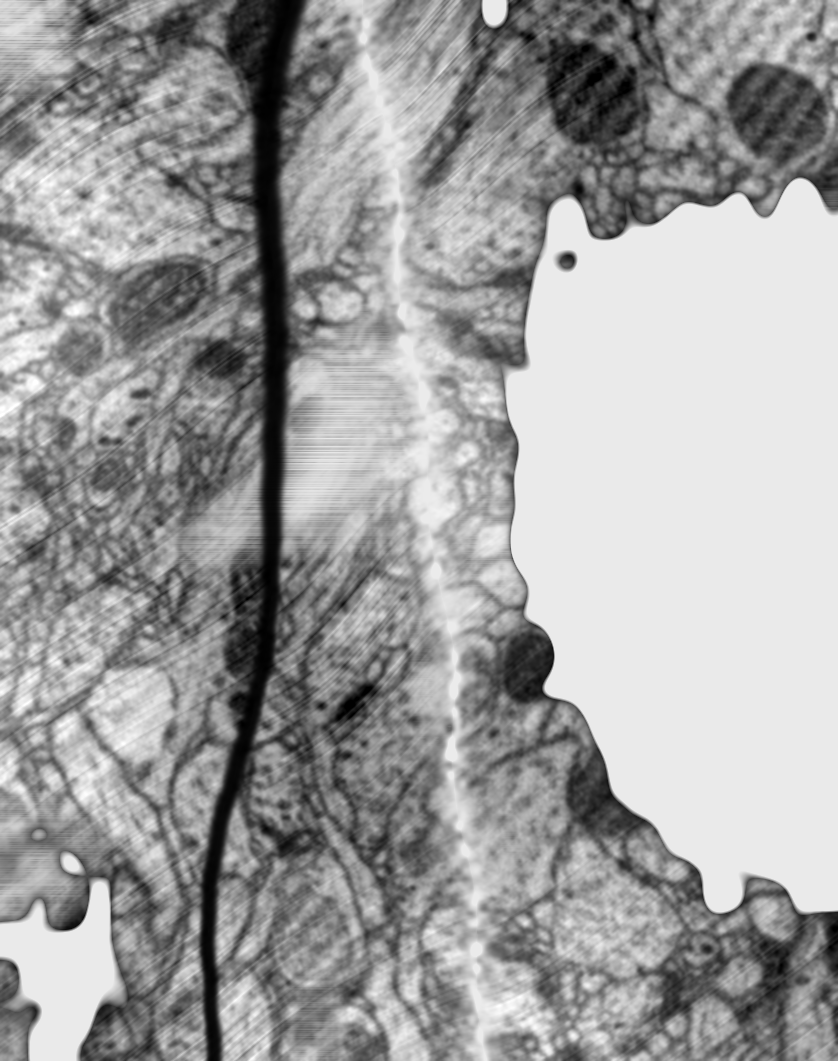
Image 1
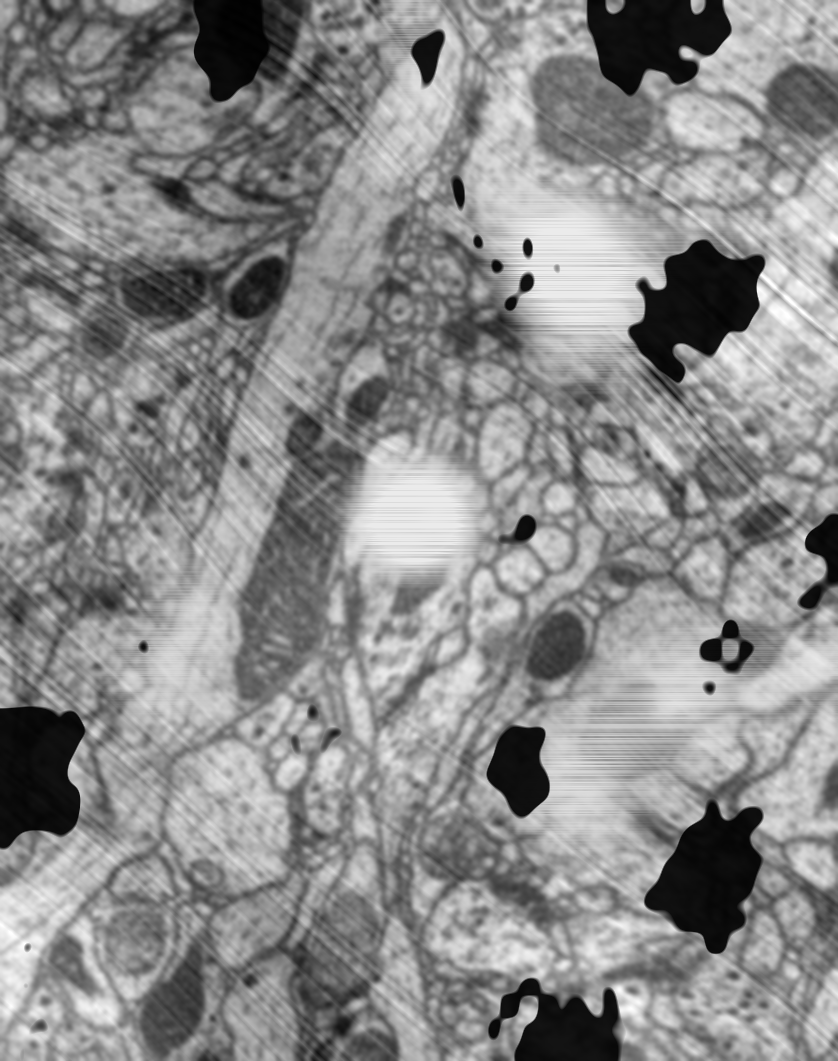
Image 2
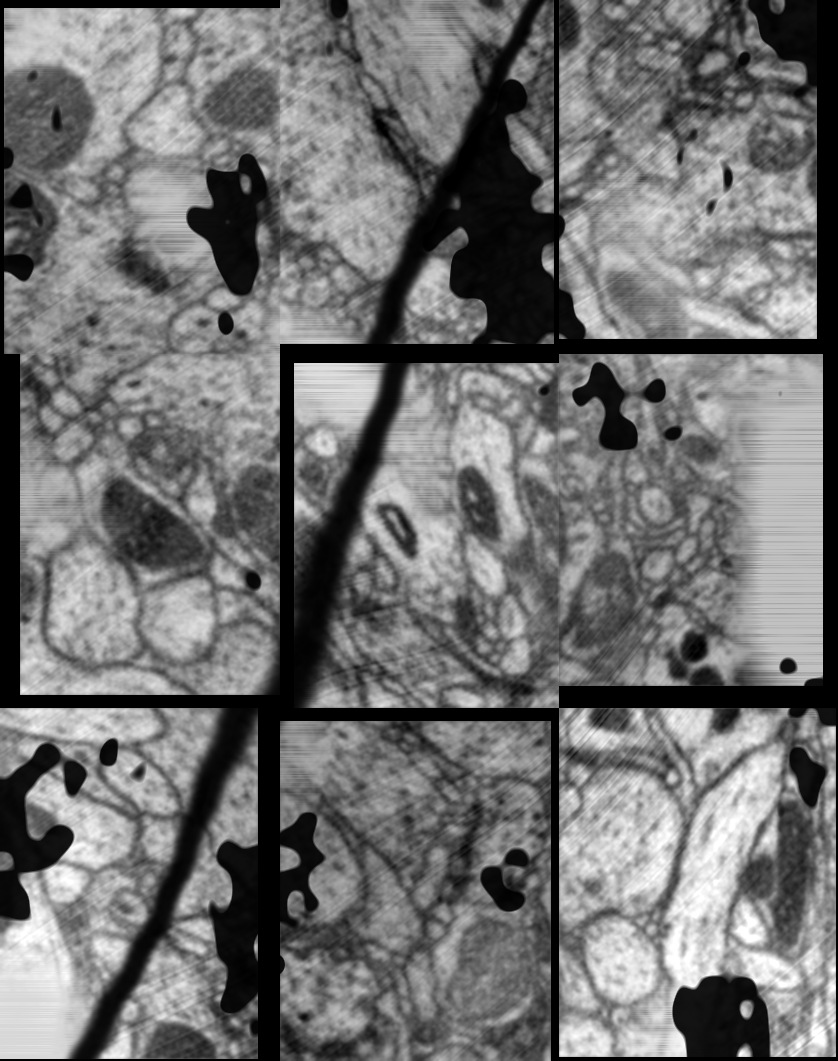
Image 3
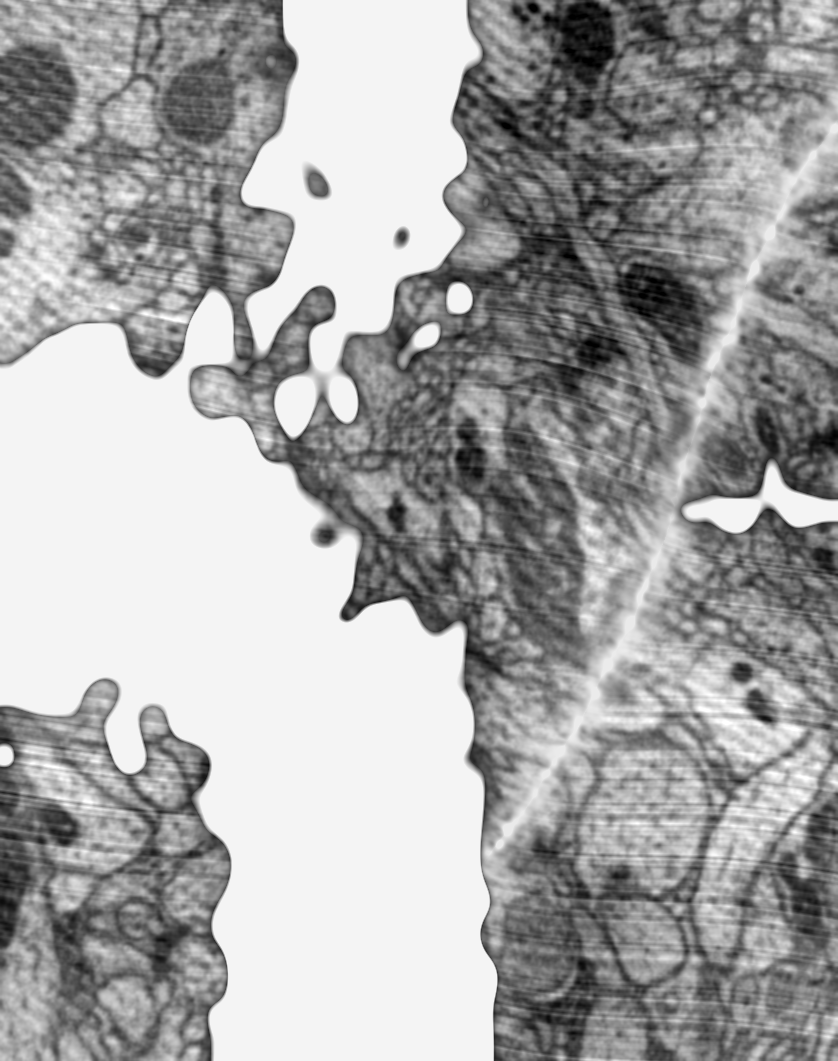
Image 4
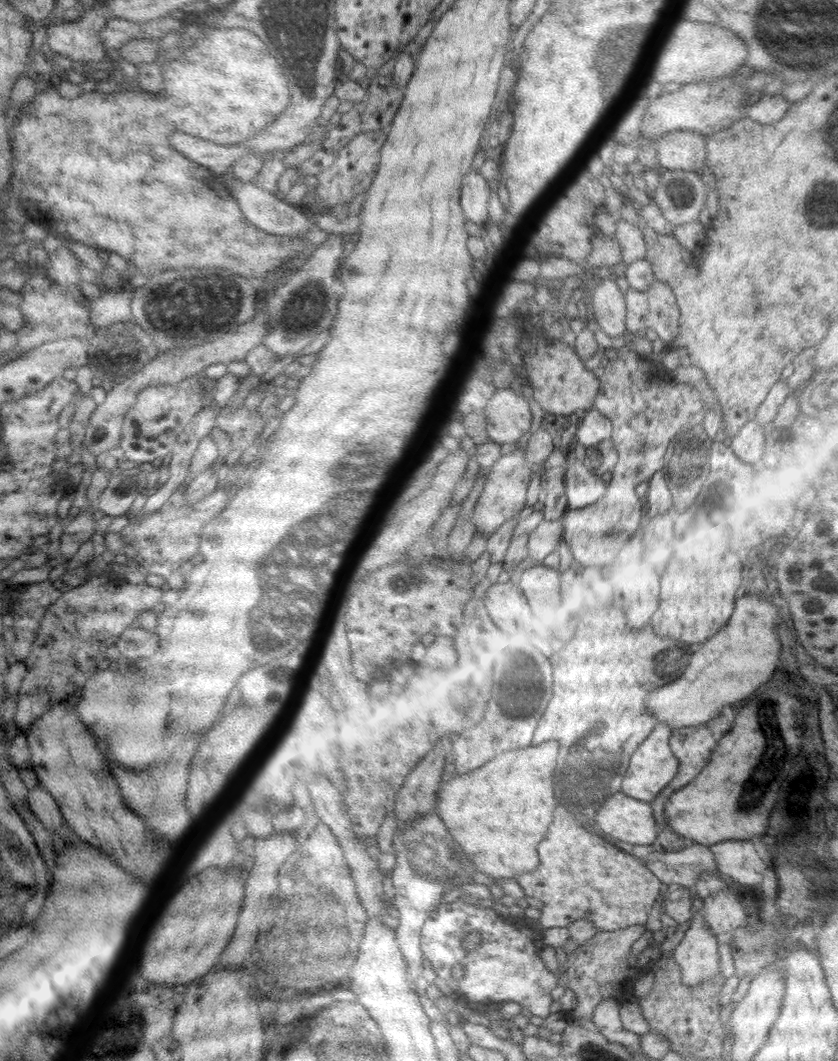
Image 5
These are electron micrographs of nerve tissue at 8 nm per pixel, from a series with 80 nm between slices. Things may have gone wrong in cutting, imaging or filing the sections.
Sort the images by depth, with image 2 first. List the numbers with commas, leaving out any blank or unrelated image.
2, 5, 1, 4, 3

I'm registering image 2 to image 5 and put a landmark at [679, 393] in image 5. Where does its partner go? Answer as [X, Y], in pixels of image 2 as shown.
[712, 417]

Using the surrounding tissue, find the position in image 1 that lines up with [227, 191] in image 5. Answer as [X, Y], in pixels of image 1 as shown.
[190, 193]

